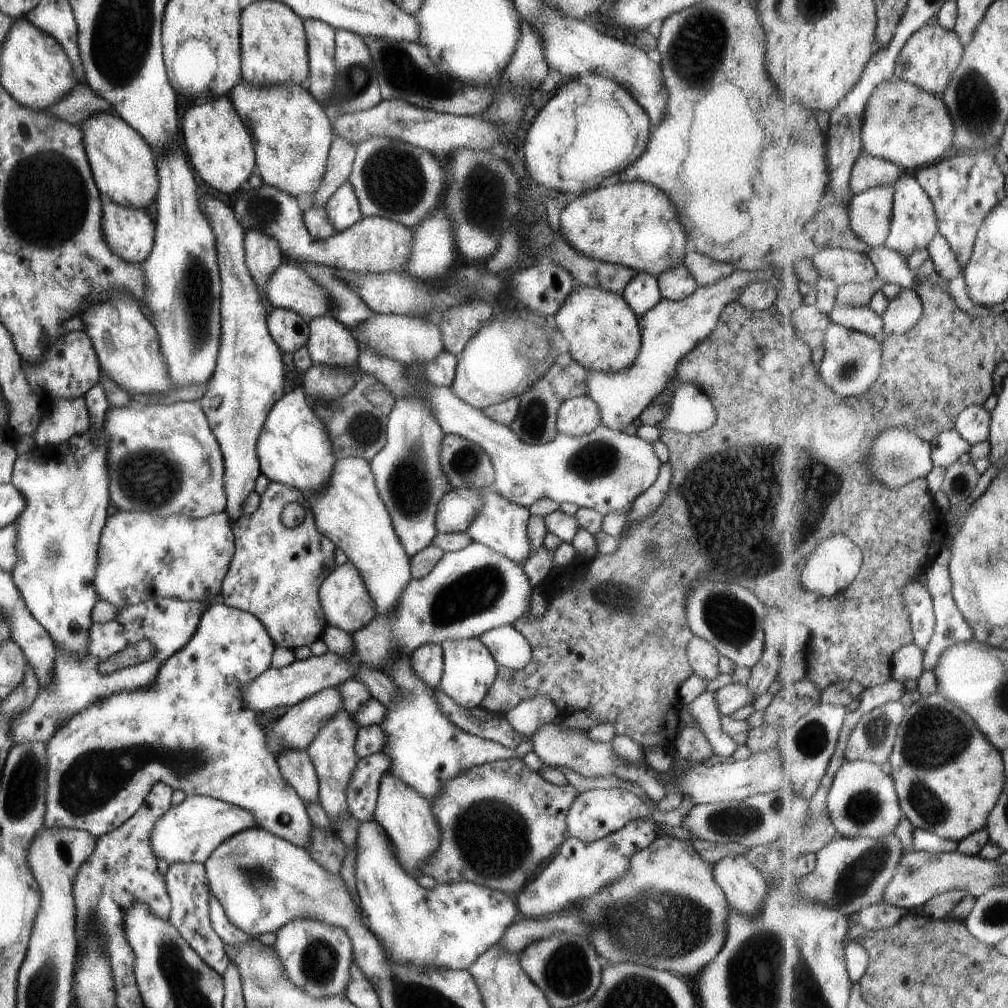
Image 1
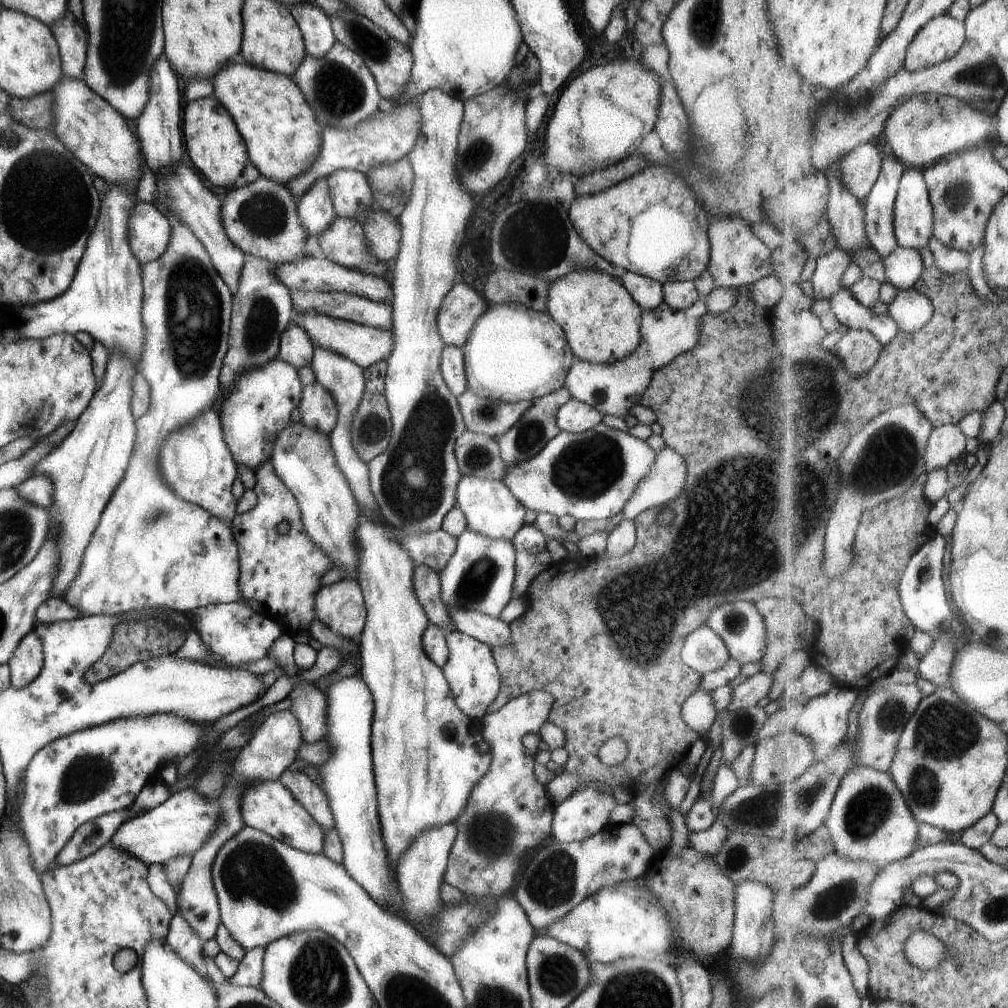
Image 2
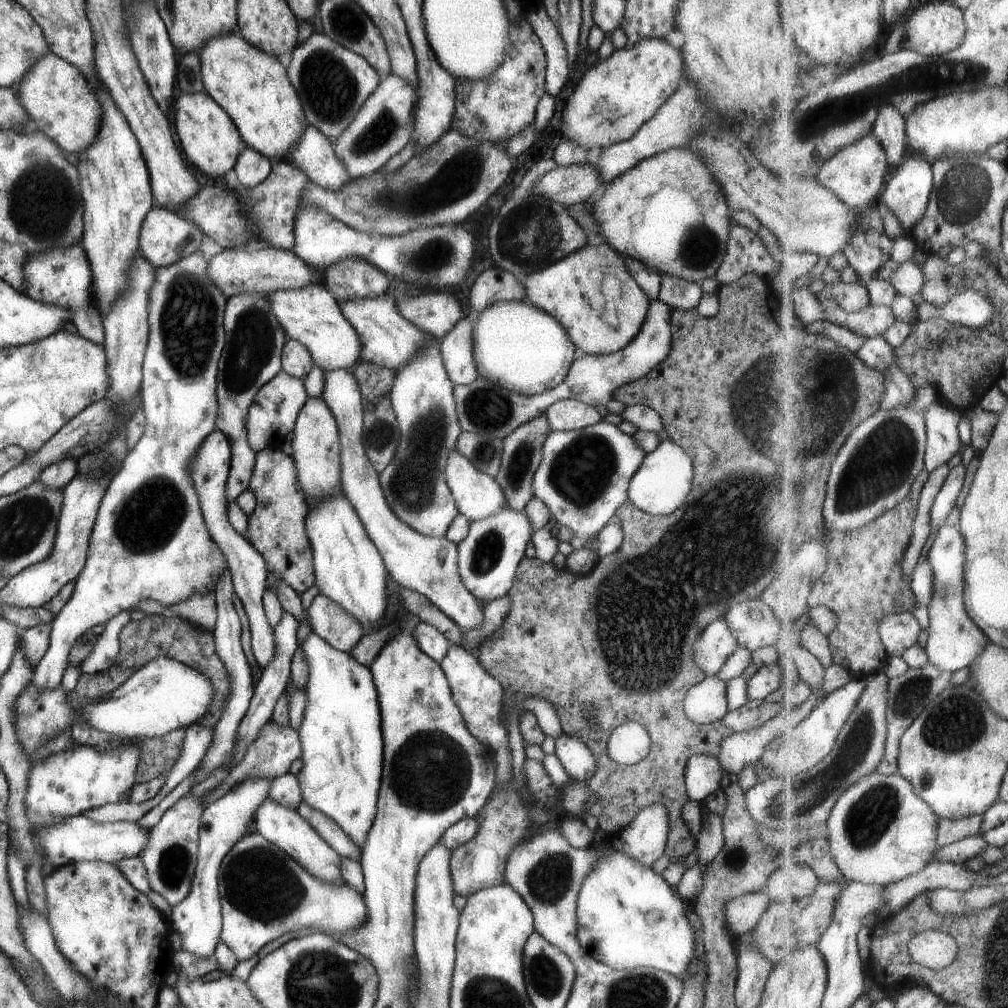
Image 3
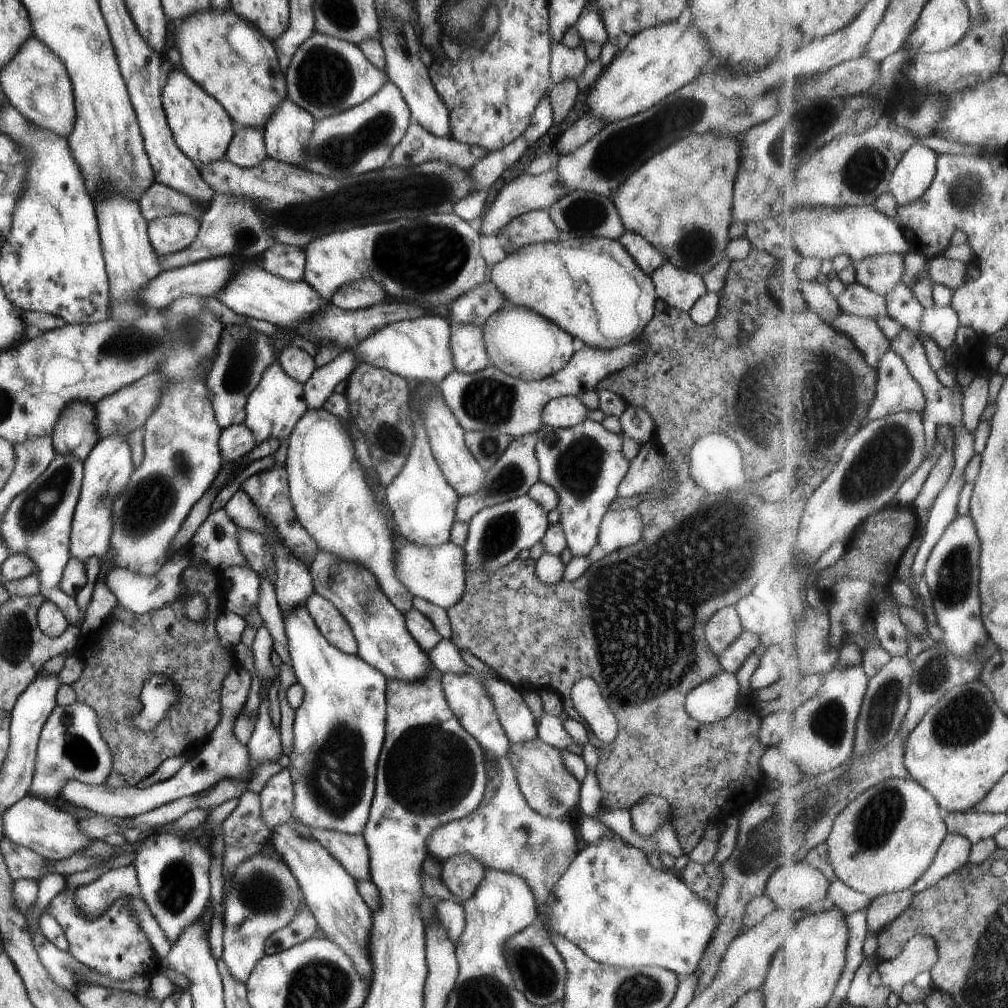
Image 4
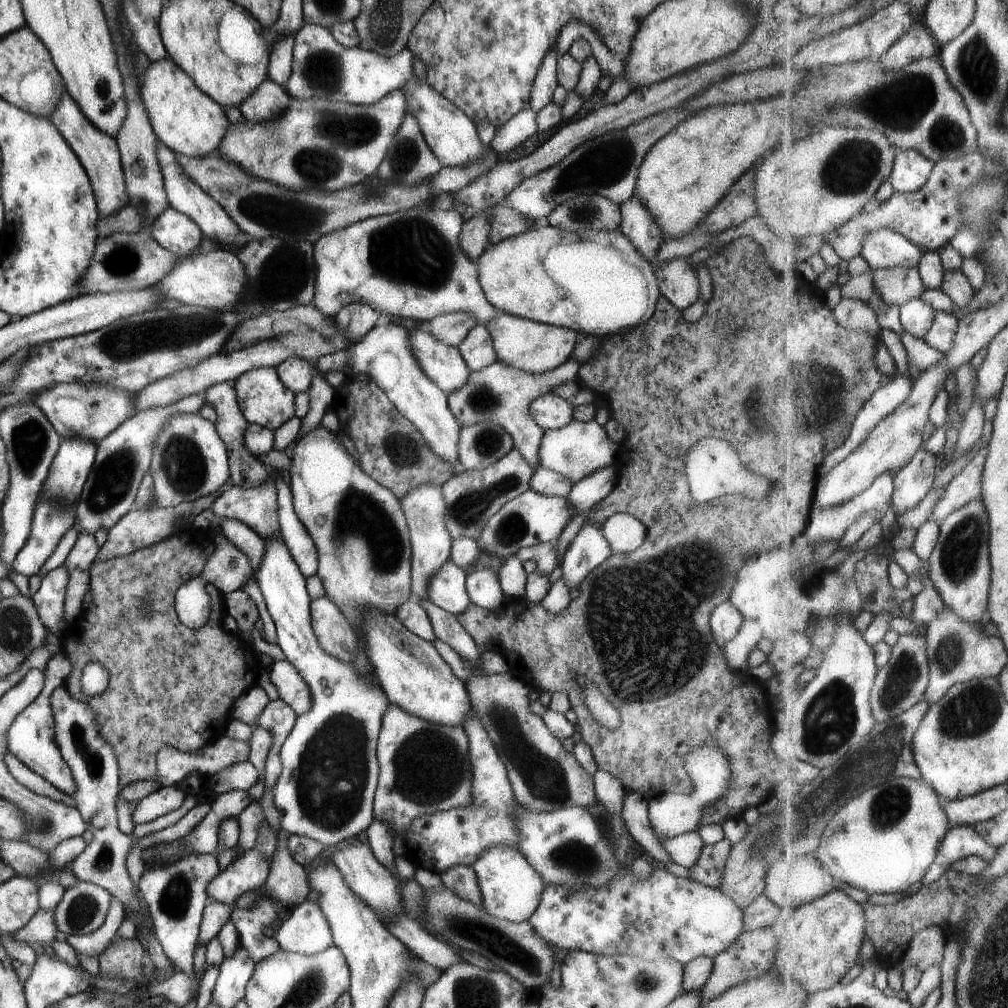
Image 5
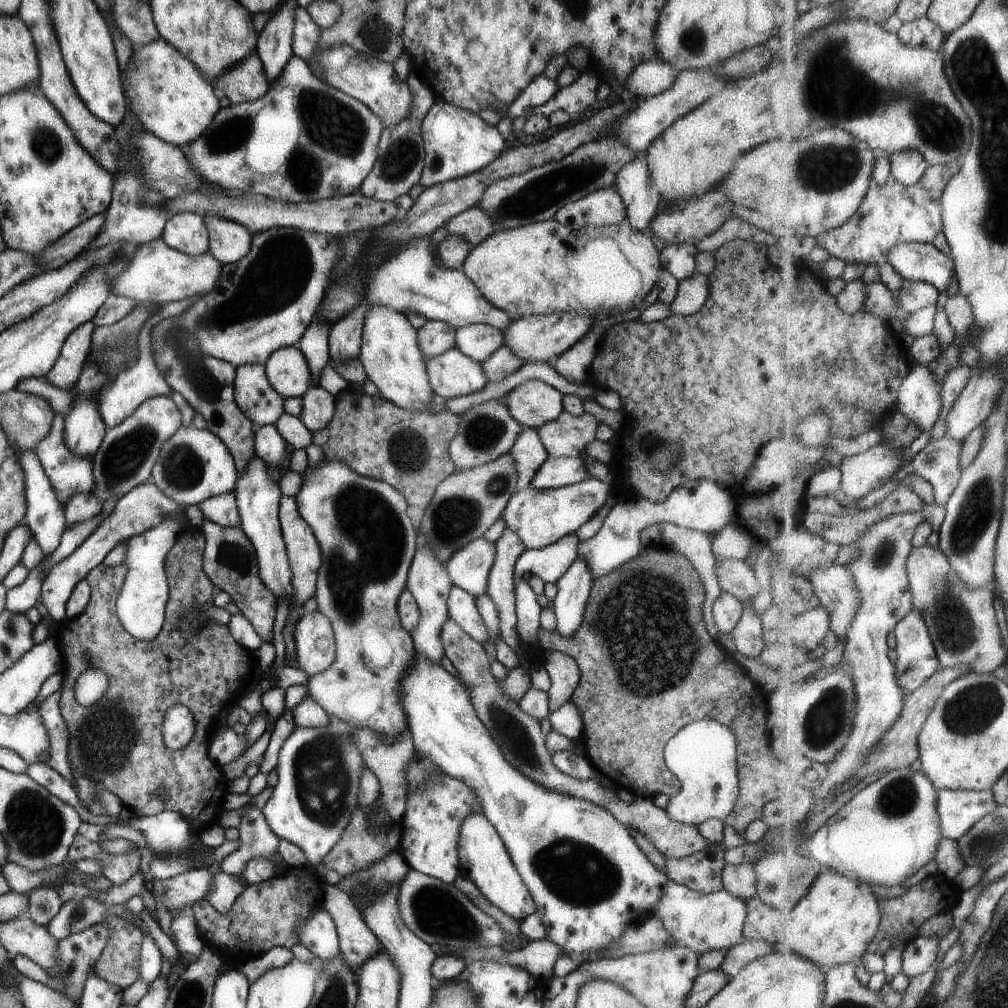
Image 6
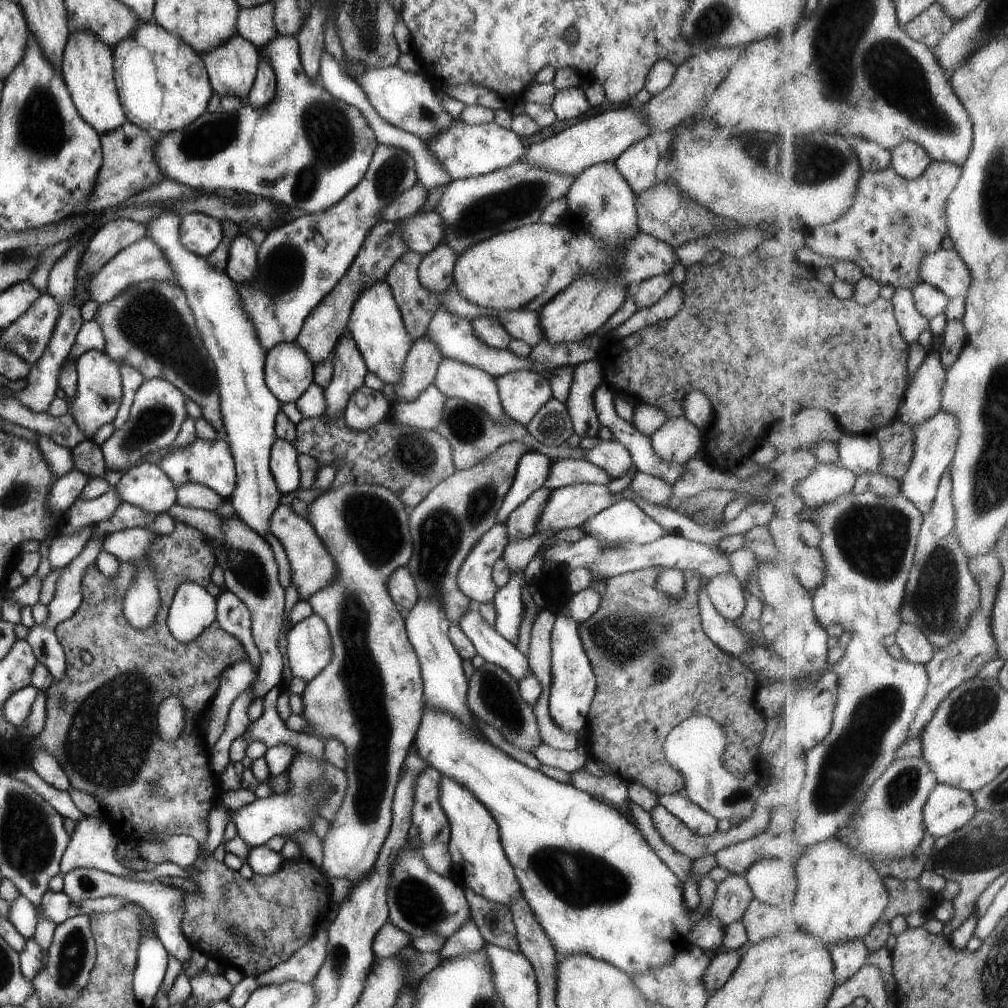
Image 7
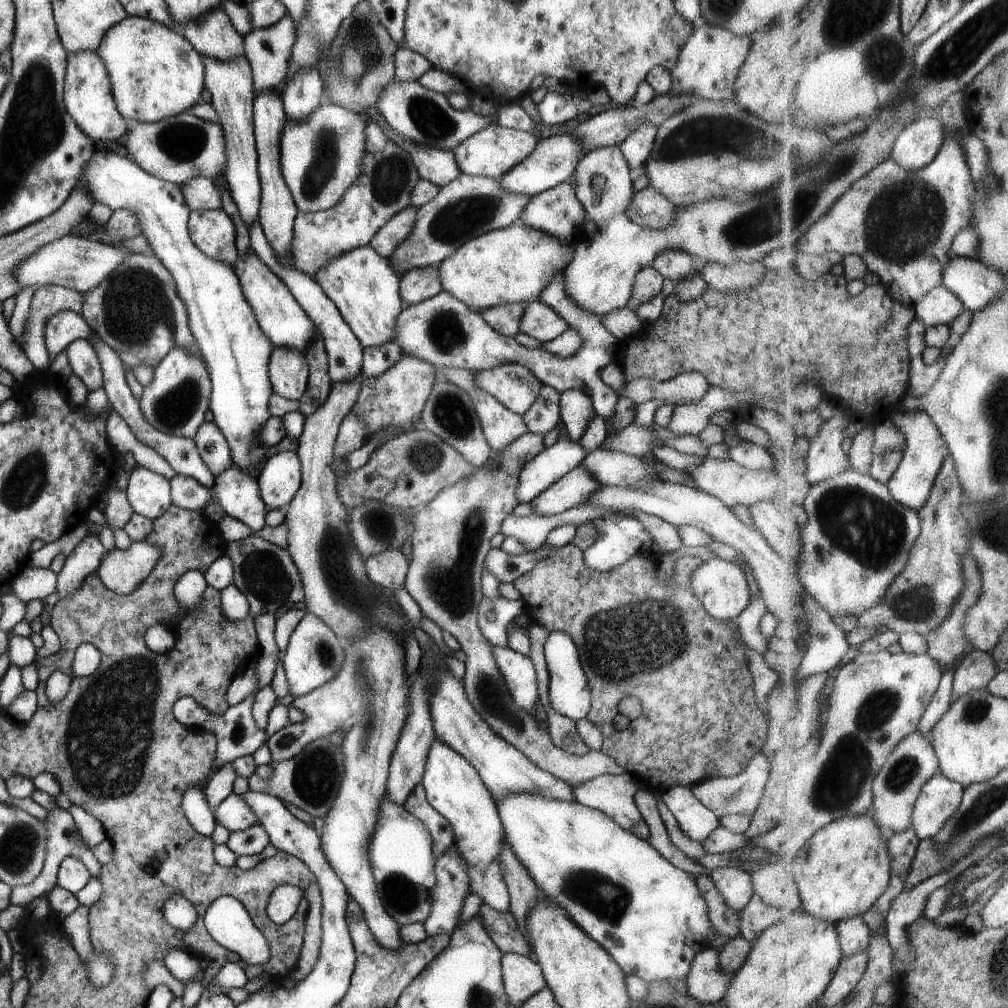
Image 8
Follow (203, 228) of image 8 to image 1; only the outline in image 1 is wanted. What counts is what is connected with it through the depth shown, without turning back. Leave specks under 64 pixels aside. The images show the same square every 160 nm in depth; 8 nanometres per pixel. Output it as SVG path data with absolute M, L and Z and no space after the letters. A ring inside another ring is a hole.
M113 201L103 204L100 210L102 235L108 250L122 261L139 264L152 249L154 241L154 224L147 213L147 208L121 206Z

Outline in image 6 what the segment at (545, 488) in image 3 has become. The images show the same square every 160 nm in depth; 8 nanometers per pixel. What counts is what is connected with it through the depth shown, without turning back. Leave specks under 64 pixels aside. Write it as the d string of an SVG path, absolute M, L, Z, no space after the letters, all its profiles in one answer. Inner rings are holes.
M566 411L557 414L556 418L535 428L539 441L550 457L577 456L583 458L584 447L587 442L595 439L598 422L594 415L583 413L572 416ZM577 557L555 582L557 594L551 604L556 622L554 631L561 638L573 636L581 626L591 586L591 572L587 570L587 564Z

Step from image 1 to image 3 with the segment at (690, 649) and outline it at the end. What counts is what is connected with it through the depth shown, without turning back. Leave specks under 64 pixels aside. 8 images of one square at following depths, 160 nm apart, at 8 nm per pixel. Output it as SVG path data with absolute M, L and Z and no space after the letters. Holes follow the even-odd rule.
M725 618L712 620L693 642L693 662L706 676L716 674L725 658L737 648L737 640L729 630Z

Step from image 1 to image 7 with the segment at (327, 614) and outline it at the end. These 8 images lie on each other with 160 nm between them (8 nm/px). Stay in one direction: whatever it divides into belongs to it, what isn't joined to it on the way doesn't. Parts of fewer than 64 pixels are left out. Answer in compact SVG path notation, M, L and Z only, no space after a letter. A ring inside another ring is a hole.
M312 613L287 632L287 662L292 677L311 681L331 661L333 648L325 622Z

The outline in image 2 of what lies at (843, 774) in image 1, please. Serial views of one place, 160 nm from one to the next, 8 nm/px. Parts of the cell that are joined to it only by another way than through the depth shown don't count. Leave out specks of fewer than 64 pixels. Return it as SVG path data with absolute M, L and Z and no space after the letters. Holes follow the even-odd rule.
M867 765L851 767L845 773L825 824L842 857L875 863L880 870L911 856L920 844L920 823L893 776Z

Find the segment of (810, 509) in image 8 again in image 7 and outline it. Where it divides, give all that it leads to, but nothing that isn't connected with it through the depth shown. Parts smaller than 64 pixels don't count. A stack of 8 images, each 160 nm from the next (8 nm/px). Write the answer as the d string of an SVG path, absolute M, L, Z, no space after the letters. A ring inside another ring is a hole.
M865 491L865 492L847 492L843 496L839 496L835 502L827 502L823 506L817 506L809 510L807 513L806 520L814 520L817 526L821 528L821 540L819 540L819 546L817 546L821 556L823 556L823 562L825 562L825 580L823 584L812 593L813 605L815 610L815 618L817 622L827 629L832 625L840 625L845 628L845 631L851 632L853 634L853 640L851 644L846 648L846 653L842 659L836 664L831 666L831 670L838 678L838 704L834 713L833 728L829 732L829 736L825 738L824 742L821 742L818 746L815 746L811 751L805 752L805 759L802 761L801 775L799 779L801 780L801 790L799 794L799 819L796 824L796 830L793 835L786 833L784 836L790 838L793 836L797 844L803 844L803 846L815 845L819 842L836 837L835 832L839 832L843 826L849 824L849 818L851 814L856 816L857 812L861 806L864 805L865 798L868 798L868 790L872 789L873 784L883 776L883 774L892 766L895 761L895 754L897 750L909 740L909 732L911 732L913 723L916 721L917 713L920 712L921 706L924 705L925 698L928 697L929 692L929 666L923 666L923 664L913 664L913 662L908 662L903 658L900 660L895 660L884 644L885 638L890 635L895 635L898 629L902 626L901 620L901 606L904 606L905 594L908 593L908 583L910 580L910 575L912 574L912 569L916 565L916 550L920 541L920 533L923 530L923 516L921 515L919 508L908 500L904 495L900 496L878 496L875 492Z

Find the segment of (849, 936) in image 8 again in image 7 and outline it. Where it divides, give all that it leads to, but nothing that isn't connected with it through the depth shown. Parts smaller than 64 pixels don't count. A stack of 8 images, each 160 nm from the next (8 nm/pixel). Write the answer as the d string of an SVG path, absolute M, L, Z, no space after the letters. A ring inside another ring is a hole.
M855 938L837 945L829 945L833 963L836 964L836 982L843 985L867 965L868 957L872 954L865 944L866 939Z

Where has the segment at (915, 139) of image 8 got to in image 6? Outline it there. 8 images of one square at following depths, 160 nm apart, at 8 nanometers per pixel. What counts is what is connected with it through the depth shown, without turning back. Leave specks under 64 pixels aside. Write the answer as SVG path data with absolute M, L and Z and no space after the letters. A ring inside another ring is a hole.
M905 150L889 156L891 173L905 186L916 186L930 168L929 162L917 150Z

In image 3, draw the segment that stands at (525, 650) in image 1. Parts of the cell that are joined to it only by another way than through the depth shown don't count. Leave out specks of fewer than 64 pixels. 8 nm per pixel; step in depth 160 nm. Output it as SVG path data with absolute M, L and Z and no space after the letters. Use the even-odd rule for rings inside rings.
M345 369L324 370L321 389L323 402L329 407L338 428L340 444L340 485L342 494L359 517L369 540L381 555L386 574L401 588L426 596L447 618L462 629L474 629L483 620L483 611L476 598L465 588L458 573L456 544L443 537L420 535L402 523L391 512L378 481L378 472L365 454L360 434L362 402L357 381Z

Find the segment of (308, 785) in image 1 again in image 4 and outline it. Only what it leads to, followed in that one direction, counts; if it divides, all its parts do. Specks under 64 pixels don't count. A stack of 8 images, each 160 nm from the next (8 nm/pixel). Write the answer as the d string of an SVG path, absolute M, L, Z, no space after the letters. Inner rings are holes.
M313 830L315 841L335 858L356 882L369 879L369 852L362 834L349 835L333 830Z

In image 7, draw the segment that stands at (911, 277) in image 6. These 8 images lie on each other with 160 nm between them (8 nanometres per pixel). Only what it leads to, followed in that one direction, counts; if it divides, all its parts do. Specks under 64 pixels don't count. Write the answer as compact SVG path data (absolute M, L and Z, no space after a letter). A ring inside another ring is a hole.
M937 250L937 254L927 254L921 262L921 276L925 283L941 290L949 299L966 299L973 284L973 274L963 258L954 250Z

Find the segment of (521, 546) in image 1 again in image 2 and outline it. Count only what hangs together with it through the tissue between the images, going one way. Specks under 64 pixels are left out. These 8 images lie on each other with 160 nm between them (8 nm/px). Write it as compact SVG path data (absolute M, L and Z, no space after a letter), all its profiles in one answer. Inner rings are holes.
M461 475L455 487L456 505L465 515L466 529L492 539L511 541L524 523L525 507L500 480Z

